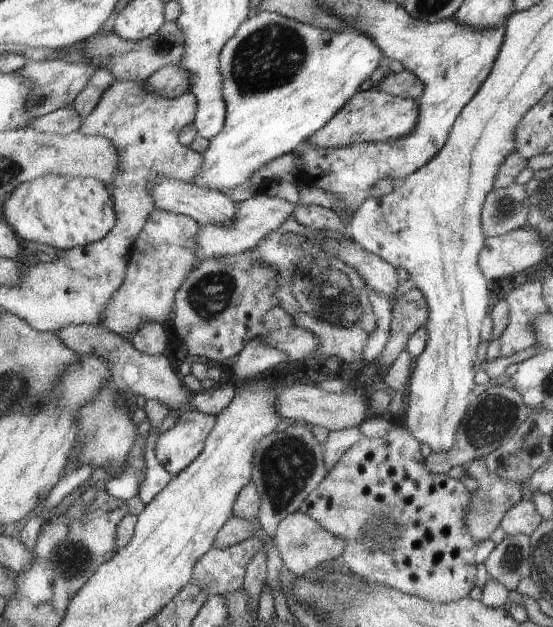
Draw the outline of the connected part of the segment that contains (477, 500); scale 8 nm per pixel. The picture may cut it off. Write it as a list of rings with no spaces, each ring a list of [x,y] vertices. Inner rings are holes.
[[[485,457],[476,458],[474,461],[463,465],[468,475],[478,481],[478,491],[471,494],[467,517],[465,524],[471,536],[479,545],[485,539],[490,538],[492,532],[500,525],[504,514],[513,506],[522,500],[521,483],[509,482],[499,475],[492,473],[486,465]]]

